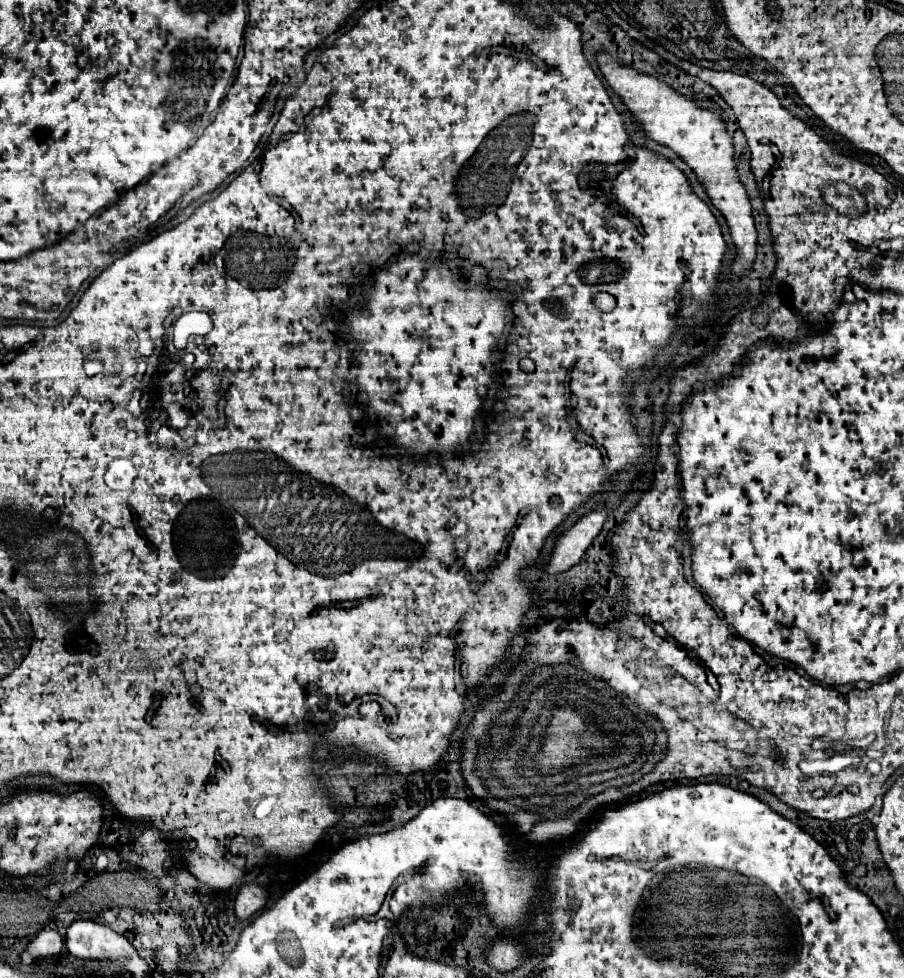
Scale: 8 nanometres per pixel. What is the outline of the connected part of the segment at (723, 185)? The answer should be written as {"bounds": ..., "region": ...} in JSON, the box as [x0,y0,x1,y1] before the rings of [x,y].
{"bounds":[598,54,756,274],"region":[[[598,54],[598,64],[602,68],[604,78],[612,86],[612,90],[622,98],[622,102],[630,108],[630,112],[636,116],[640,126],[644,128],[646,136],[670,146],[694,172],[698,180],[703,185],[706,193],[710,196],[712,204],[724,214],[732,240],[738,248],[736,262],[732,264],[734,274],[744,274],[744,270],[754,262],[756,258],[756,230],[754,230],[754,220],[750,212],[750,202],[746,196],[746,190],[738,182],[736,176],[736,166],[732,160],[734,148],[732,148],[732,138],[728,136],[720,116],[712,114],[710,110],[698,108],[692,100],[684,98],[664,82],[638,74],[632,68],[626,68],[620,60],[608,56],[608,54]]]}

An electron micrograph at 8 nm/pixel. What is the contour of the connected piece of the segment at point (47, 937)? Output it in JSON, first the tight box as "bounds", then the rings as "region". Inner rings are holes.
{"bounds":[26,928,62,960],"region":[[[44,928],[34,940],[28,942],[26,952],[38,960],[38,958],[48,958],[48,956],[56,956],[62,950],[62,936],[56,930],[48,930]]]}

